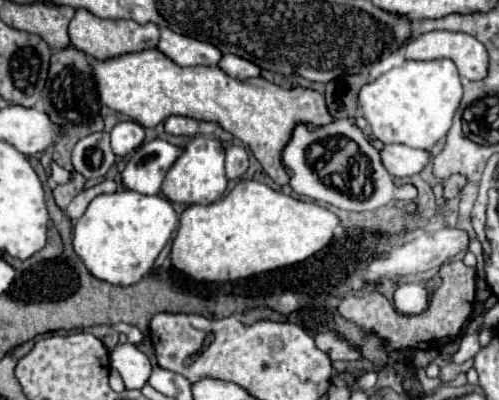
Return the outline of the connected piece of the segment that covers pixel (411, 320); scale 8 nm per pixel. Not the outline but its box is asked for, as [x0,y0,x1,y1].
[339,261,475,349]

